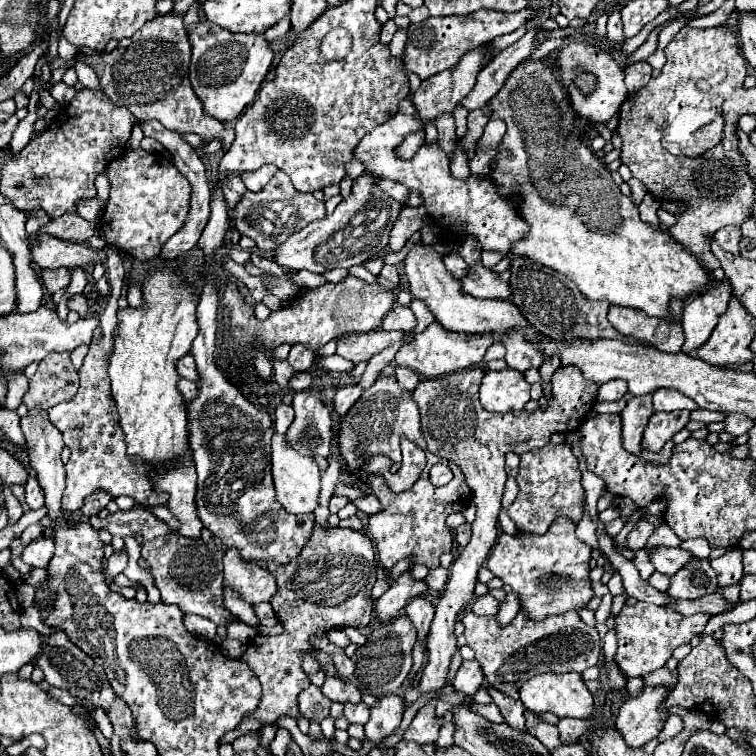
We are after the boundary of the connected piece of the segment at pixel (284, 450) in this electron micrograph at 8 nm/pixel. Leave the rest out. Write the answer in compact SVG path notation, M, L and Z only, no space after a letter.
M275 433L271 445L271 465L273 465L273 481L277 491L277 501L283 505L285 511L293 515L313 513L319 507L319 493L321 493L321 473L313 457L299 455L285 439L285 435Z

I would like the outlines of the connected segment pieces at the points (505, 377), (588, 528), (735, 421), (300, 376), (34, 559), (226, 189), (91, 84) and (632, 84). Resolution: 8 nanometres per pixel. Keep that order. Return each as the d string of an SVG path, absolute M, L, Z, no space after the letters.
M487 371L481 381L481 405L497 413L521 411L529 401L529 387L519 371Z
M584 499L583 501L583 517L577 525L577 537L581 541L585 541L587 545L591 545L593 549L597 549L597 537L595 537L595 525L591 523L589 519L589 513L587 513L587 503Z
M733 413L733 415L727 415L725 419L725 431L739 437L743 433L747 433L749 429L753 427L753 421L741 413Z
M307 371L295 373L295 375L291 377L291 381L289 381L289 389L293 389L293 391L303 391L303 389L307 389L311 383L313 383L313 377L311 377Z
M39 537L39 539L31 541L23 549L21 557L31 567L47 567L51 557L53 557L53 539L51 537Z
M229 175L225 181L223 181L223 193L225 193L225 199L227 199L227 205L229 209L233 209L233 205L237 205L241 201L241 195L245 193L245 185L241 181L239 175Z
M83 55L77 57L75 71L77 71L79 83L81 83L83 87L87 87L87 89L99 89L99 77L97 77L97 73L85 63L85 57L83 57Z
M635 63L631 67L625 67L625 85L629 93L639 91L641 87L645 87L645 83L649 83L651 79L651 67L647 63Z

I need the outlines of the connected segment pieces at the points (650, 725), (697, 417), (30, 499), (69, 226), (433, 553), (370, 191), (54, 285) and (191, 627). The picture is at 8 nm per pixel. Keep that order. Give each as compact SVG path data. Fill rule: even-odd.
M643 685L637 697L629 697L621 705L615 725L629 747L643 747L649 739L655 739L661 733L669 717L669 711L661 709L667 693L669 687Z
M697 409L691 413L693 421L703 421L703 423L715 423L715 421L723 421L725 413L715 413L715 411L705 411L705 409Z
M35 477L27 479L25 483L25 503L31 507L31 509L41 509L45 505L45 499L43 499L43 491L37 483Z
M65 213L57 219L51 219L51 223L47 223L45 227L41 227L41 233L55 235L59 239L67 239L67 241L75 241L75 243L83 243L97 233L97 223L85 221L77 213Z
M425 451L425 453L427 453L427 465L425 465L421 477L417 479L417 483L411 489L407 489L407 491L393 493L387 487L385 479L377 477L377 475L367 479L367 487L371 489L371 493L383 505L381 513L369 517L369 523L367 523L369 529L367 531L369 531L371 539L377 545L379 561L381 561L381 565L385 569L391 569L397 561L401 561L401 559L405 559L409 555L415 557L415 563L423 563L429 569L439 567L439 557L453 549L453 535L451 535L449 527L445 525L445 519L451 513L463 511L469 505L469 501L471 501L471 489L465 483L465 475L461 473L461 469L455 463L439 459L437 455L433 455L429 451ZM439 461L447 463L449 469L453 471L453 479L445 487L435 487L429 481L429 469L431 469L431 465L435 465Z
M369 171L357 177L353 181L351 195L343 199L331 215L327 215L323 221L309 223L305 229L293 233L283 245L275 249L275 263L291 273L307 269L311 273L323 275L335 267L349 269L383 255L389 243L389 231L399 215L401 205L395 199L389 199L389 195L379 193L379 187L373 187L373 179L379 177Z
M65 267L41 271L41 285L43 285L49 293L61 291L61 289L65 289L69 283L71 283L71 271L65 269Z
M185 615L183 619L187 631L191 635L197 635L197 637L203 637L203 639L213 639L217 635L217 625L213 625L209 619L205 617L199 617L199 615Z

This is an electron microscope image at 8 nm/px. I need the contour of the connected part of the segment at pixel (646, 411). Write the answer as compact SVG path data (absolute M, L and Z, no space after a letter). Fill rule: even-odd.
M651 393L643 397L631 397L621 413L623 419L623 447L639 455L641 451L641 439L645 431L645 423L649 421L649 415L653 413L653 403L651 403Z

